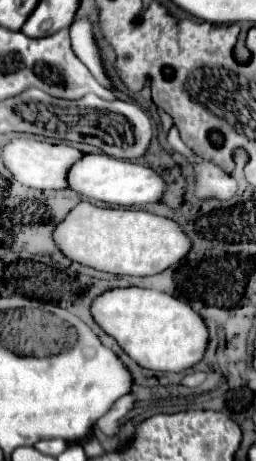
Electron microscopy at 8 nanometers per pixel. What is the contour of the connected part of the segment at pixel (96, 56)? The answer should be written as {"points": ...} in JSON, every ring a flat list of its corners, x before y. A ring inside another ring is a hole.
{"points":[[87,17,73,21,73,25,69,27,69,37,71,37,71,49,87,65,87,69,93,73,93,77,103,87,113,89,113,81,109,79,109,75,105,71,101,49,93,35,93,23]]}

